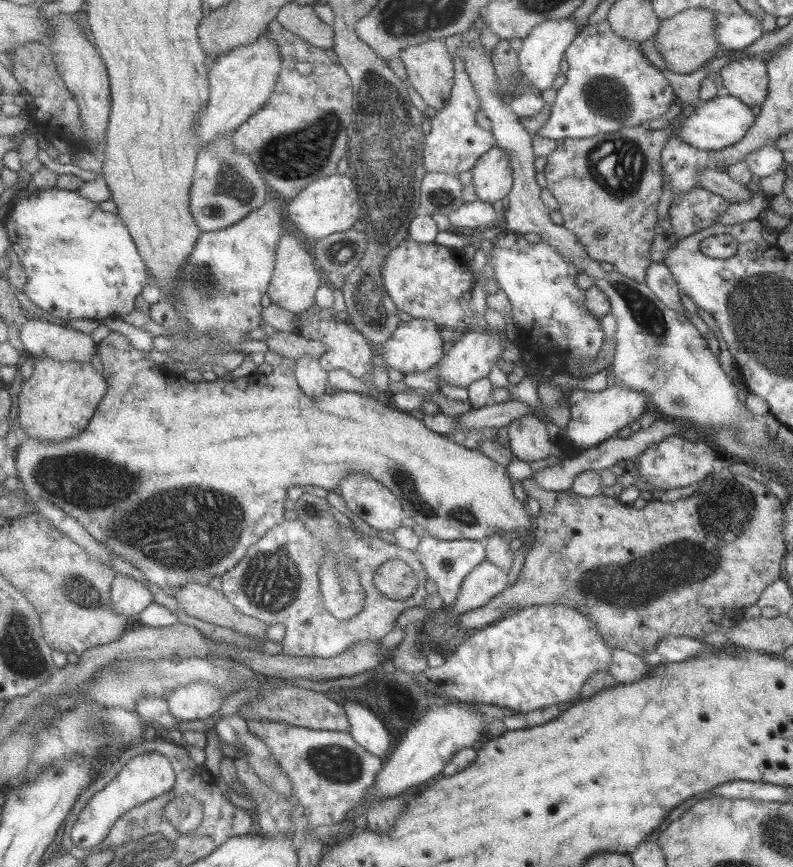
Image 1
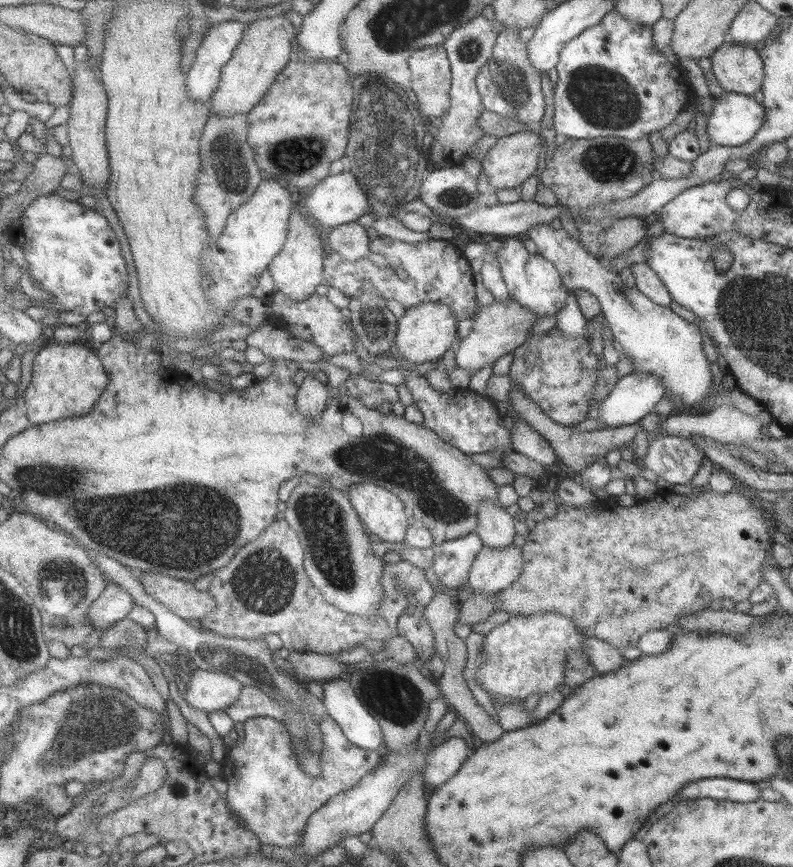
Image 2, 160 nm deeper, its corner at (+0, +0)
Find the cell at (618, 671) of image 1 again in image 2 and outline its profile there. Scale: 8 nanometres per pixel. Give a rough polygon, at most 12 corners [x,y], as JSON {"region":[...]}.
{"region":[[583,635],[581,647],[593,668],[607,674],[628,662],[621,650]]}

